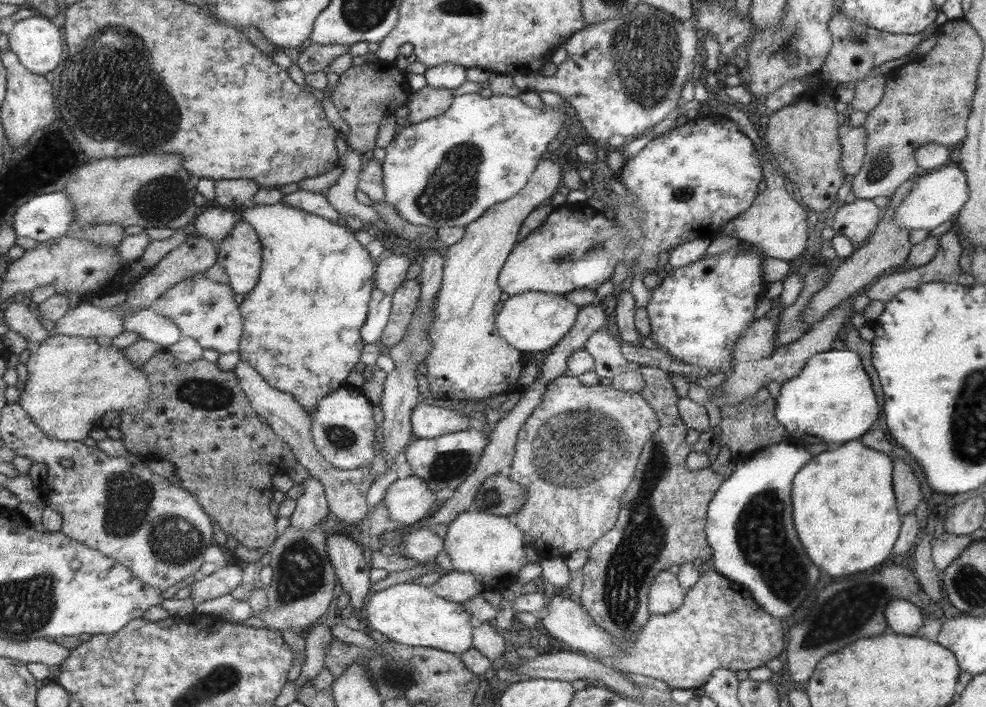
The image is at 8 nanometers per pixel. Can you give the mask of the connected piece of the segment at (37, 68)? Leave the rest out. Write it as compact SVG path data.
M34 15L15 23L11 49L36 74L50 74L64 64L64 34L51 18Z

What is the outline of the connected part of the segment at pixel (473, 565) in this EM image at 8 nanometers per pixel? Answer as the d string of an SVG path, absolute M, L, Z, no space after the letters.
M471 509L460 513L448 525L444 549L452 561L454 571L472 573L481 587L491 586L502 591L516 583L520 570L528 562L524 554L522 531L520 527L512 526L508 517L502 514L492 516L485 511Z

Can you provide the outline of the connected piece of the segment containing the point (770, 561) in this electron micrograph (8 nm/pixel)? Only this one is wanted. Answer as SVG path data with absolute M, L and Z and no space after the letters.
M782 440L768 446L753 456L738 461L733 473L725 480L710 503L706 534L713 547L714 571L739 585L748 586L760 605L780 620L792 615L796 608L808 598L818 584L820 570L814 566L796 536L796 523L793 521L793 480L794 477L813 460L802 446L790 444L793 440Z

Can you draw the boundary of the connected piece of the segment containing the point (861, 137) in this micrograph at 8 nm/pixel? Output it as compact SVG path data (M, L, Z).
M848 121L839 128L841 145L840 169L847 175L855 176L862 169L867 155L868 131L864 126L854 126Z

